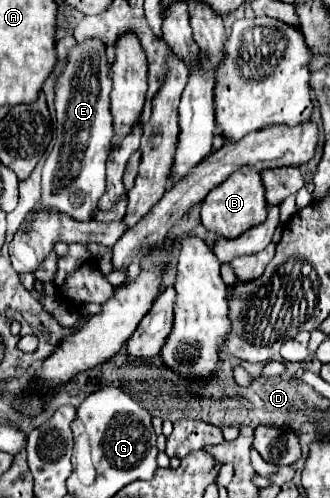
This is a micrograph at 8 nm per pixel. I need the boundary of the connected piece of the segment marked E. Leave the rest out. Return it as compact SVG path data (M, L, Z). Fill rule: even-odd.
M90 38L84 42L78 42L68 58L66 58L66 68L58 76L54 84L54 106L56 106L56 134L58 138L54 140L54 146L50 150L50 156L44 162L42 168L42 196L36 204L34 210L38 208L54 208L60 212L70 214L72 218L80 222L88 222L94 218L98 198L102 196L106 188L106 158L110 152L110 140L114 136L112 130L112 114L110 114L110 90L112 90L112 80L110 80L110 64L106 58L106 46L98 38Z

